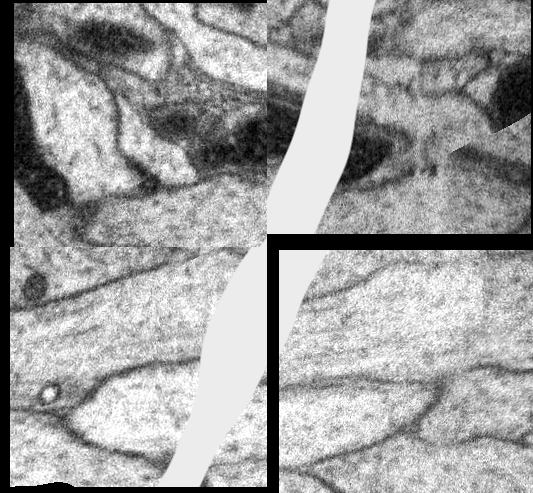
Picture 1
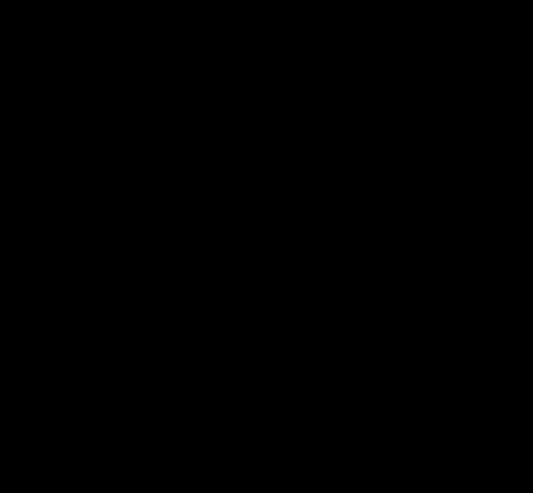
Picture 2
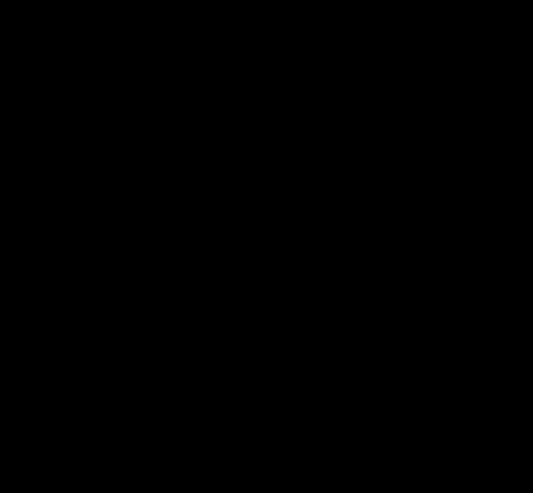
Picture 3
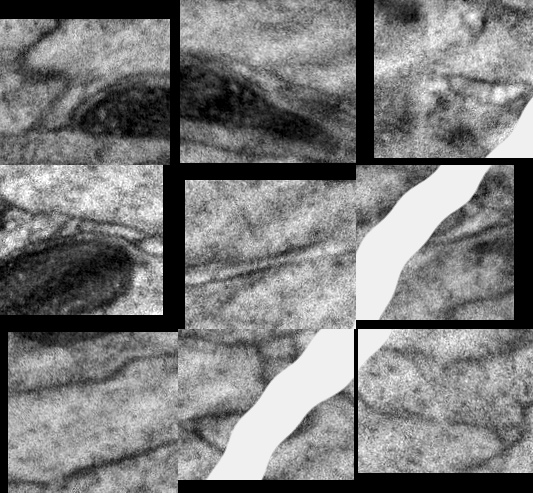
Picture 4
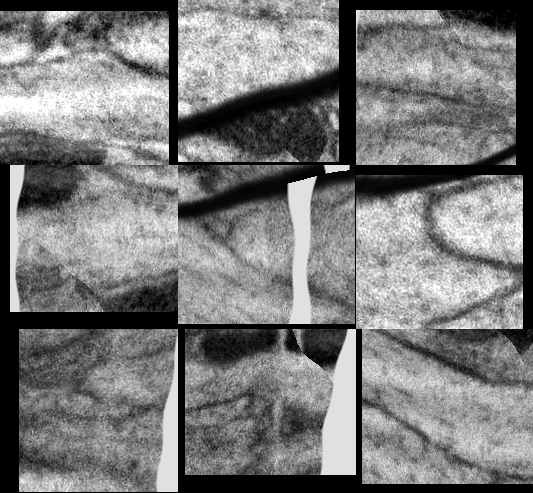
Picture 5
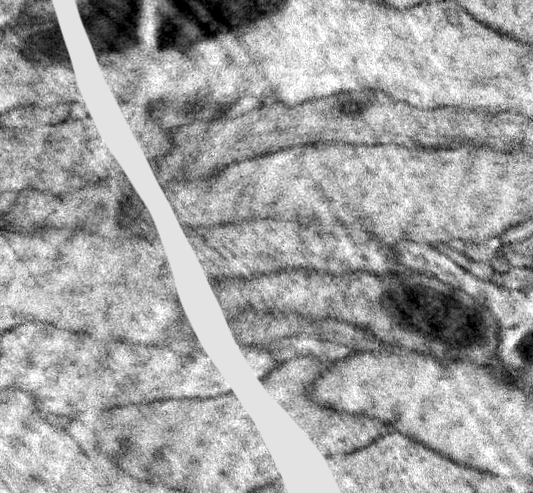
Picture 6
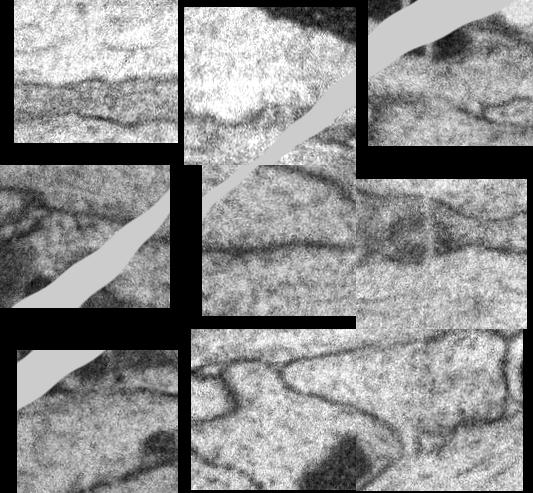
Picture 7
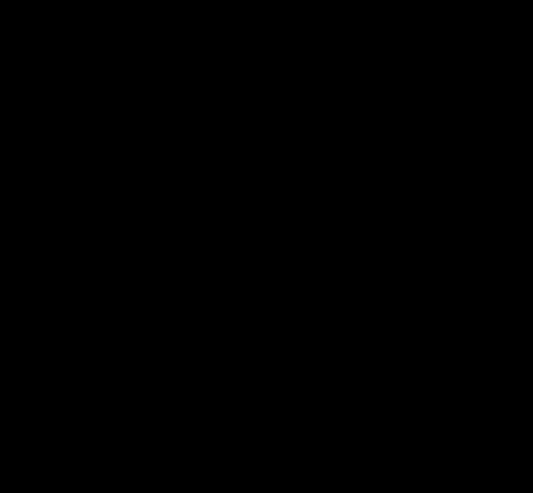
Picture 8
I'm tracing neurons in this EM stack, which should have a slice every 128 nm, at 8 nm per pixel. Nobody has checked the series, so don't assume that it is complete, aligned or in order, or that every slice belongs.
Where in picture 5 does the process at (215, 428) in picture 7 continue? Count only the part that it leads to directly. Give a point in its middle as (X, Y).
(390, 273)

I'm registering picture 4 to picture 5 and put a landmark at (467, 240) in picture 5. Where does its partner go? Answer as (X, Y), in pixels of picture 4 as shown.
(217, 386)

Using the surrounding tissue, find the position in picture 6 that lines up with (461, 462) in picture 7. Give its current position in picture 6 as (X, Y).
(41, 432)

